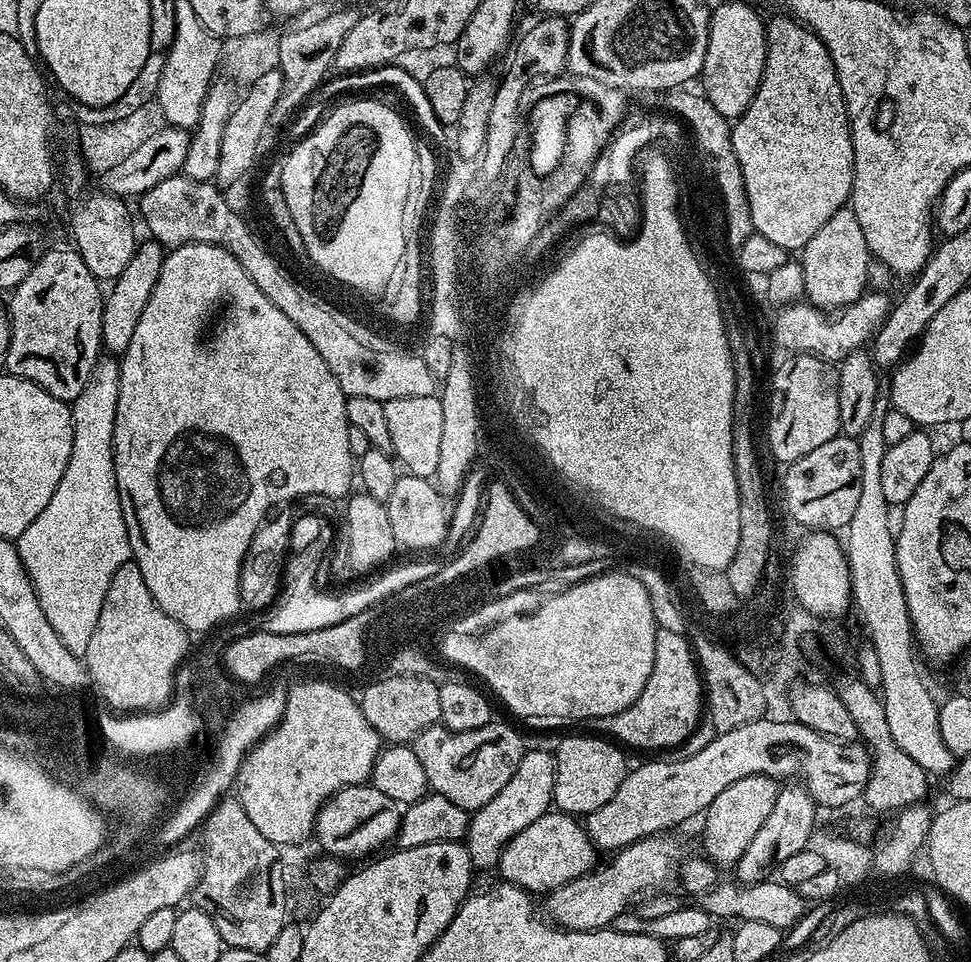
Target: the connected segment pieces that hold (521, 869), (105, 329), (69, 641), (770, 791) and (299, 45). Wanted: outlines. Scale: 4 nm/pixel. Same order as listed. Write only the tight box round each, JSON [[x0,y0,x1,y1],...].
[[498,810,597,894],[102,238,166,354],[14,360,132,658],[703,776,781,866],[275,8,359,113]]

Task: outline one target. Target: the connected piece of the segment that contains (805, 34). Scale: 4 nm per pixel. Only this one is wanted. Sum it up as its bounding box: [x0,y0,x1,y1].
[732,14,854,250]

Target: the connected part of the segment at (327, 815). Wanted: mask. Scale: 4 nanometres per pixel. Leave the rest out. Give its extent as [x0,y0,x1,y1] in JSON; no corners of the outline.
[314,783,401,858]

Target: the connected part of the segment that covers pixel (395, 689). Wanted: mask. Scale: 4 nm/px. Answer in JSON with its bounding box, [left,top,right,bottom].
[358,676,440,744]

